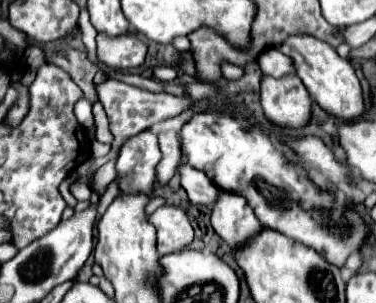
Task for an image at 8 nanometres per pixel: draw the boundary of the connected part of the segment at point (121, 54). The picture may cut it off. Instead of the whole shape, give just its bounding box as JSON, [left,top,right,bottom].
[97,34,147,68]

